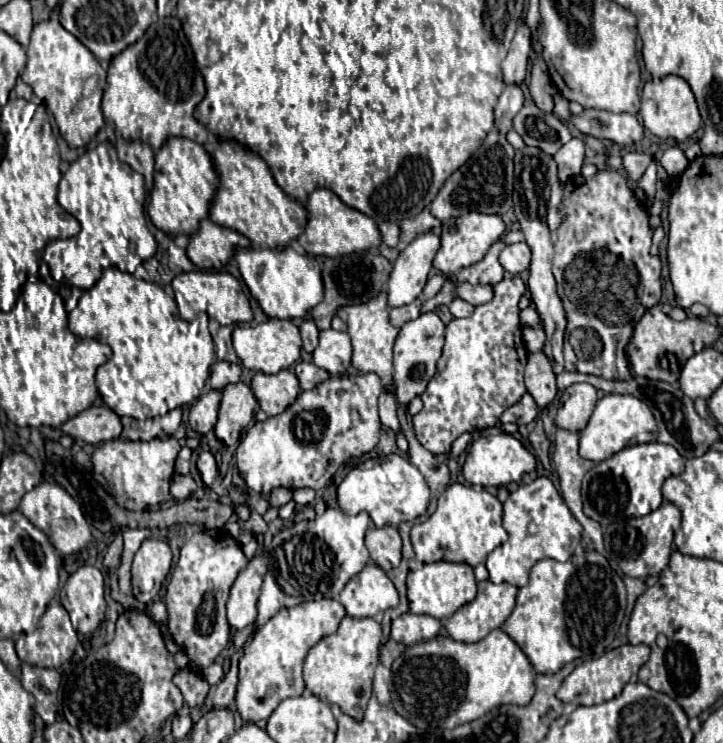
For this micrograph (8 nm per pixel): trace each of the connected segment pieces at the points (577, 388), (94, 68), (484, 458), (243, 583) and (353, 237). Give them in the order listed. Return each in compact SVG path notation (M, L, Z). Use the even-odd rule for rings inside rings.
M574 383L562 393L566 397L556 411L554 423L566 431L582 431L596 407L598 391L588 383Z
M58 19L34 25L26 53L28 61L20 75L22 81L30 83L36 97L46 103L50 113L54 113L60 135L70 143L70 147L84 147L104 127L100 101L106 87L106 71L82 43L60 25ZM90 79L96 79L94 89L88 87Z
M486 433L472 441L464 467L462 467L462 473L470 485L500 487L500 485L508 485L508 483L518 483L522 479L522 475L534 471L534 467L536 467L534 455L530 455L518 439L514 439L508 433L496 433L496 435Z
M254 557L234 581L226 609L228 623L236 631L242 631L256 621L256 603L264 575L266 575L266 557Z
M316 189L306 203L306 209L308 209L310 217L308 217L308 225L306 225L304 233L298 237L298 243L310 255L340 257L340 255L350 255L356 251L368 251L372 247L382 245L382 235L380 235L376 221L372 217L348 207L338 195L334 195L328 189Z

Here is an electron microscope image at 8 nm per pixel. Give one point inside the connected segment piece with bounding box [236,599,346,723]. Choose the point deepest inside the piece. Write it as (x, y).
(271, 670)

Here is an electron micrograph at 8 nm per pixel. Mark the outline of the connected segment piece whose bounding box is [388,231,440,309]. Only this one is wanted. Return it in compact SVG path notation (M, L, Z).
M432 231L418 235L394 263L388 279L388 307L402 307L412 303L424 289L432 259L440 249L440 237Z

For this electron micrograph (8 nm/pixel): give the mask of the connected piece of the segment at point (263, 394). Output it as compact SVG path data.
M284 369L276 375L266 375L266 373L256 373L252 377L250 389L260 405L260 409L270 417L270 415L280 415L290 407L298 393L300 385L294 375L294 371Z

